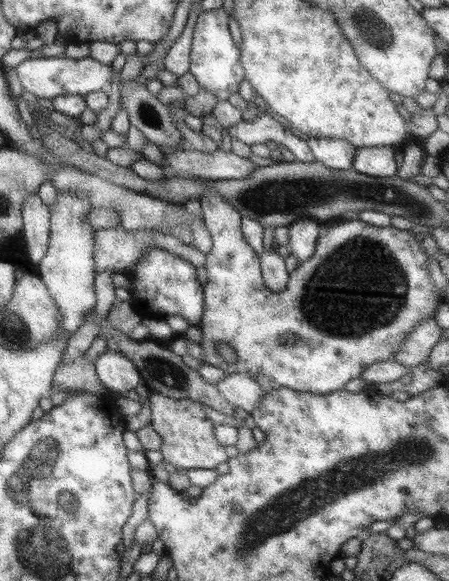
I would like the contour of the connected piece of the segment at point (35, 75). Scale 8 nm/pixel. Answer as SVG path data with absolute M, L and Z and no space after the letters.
M41 56L38 59L26 59L20 63L16 72L25 91L36 95L38 98L48 100L62 95L65 97L84 96L88 93L105 90L111 86L112 77L116 75L112 65L102 65L92 57L76 60L66 57Z

